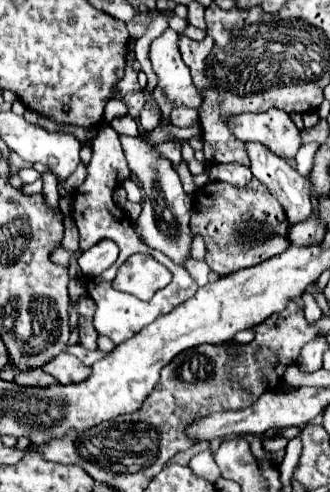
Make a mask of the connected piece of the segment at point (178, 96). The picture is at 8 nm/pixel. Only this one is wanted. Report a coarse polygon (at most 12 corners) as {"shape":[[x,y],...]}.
{"shape":[[178,33],[152,41],[150,61],[174,107],[200,111]]}

